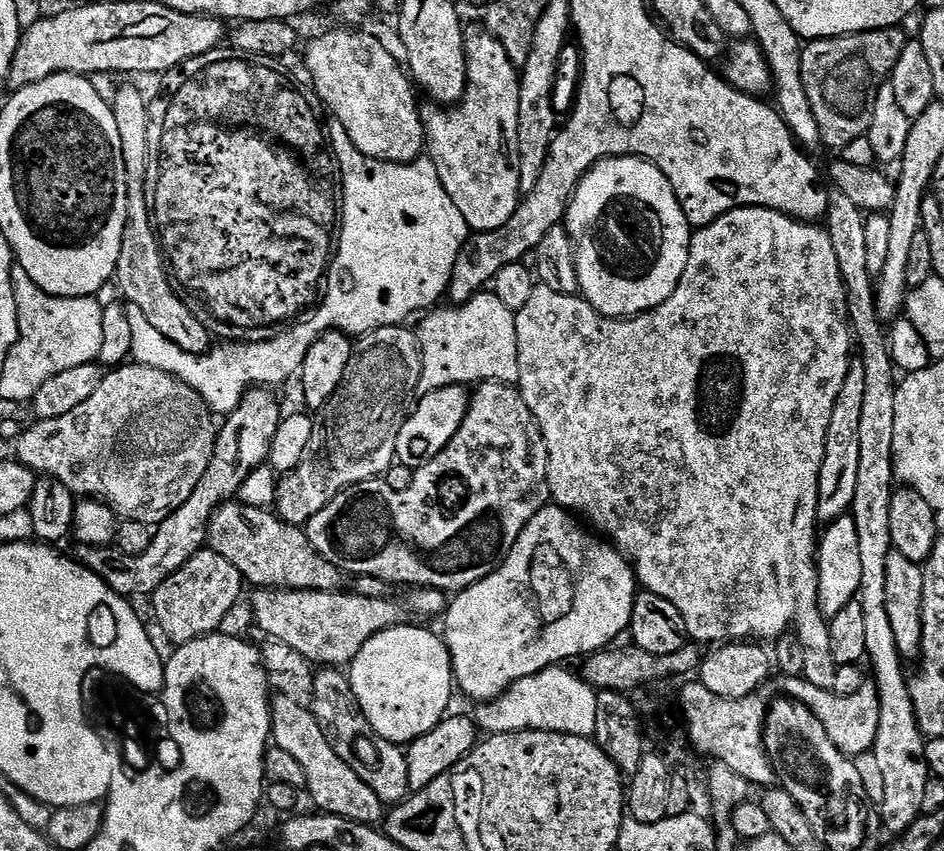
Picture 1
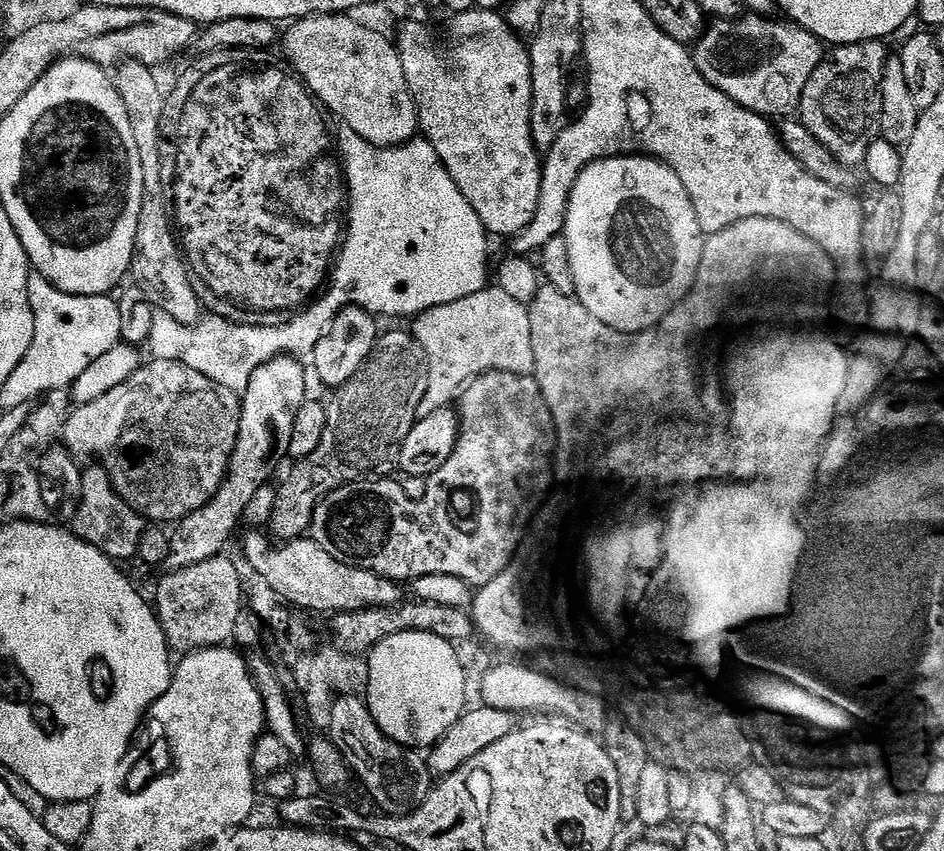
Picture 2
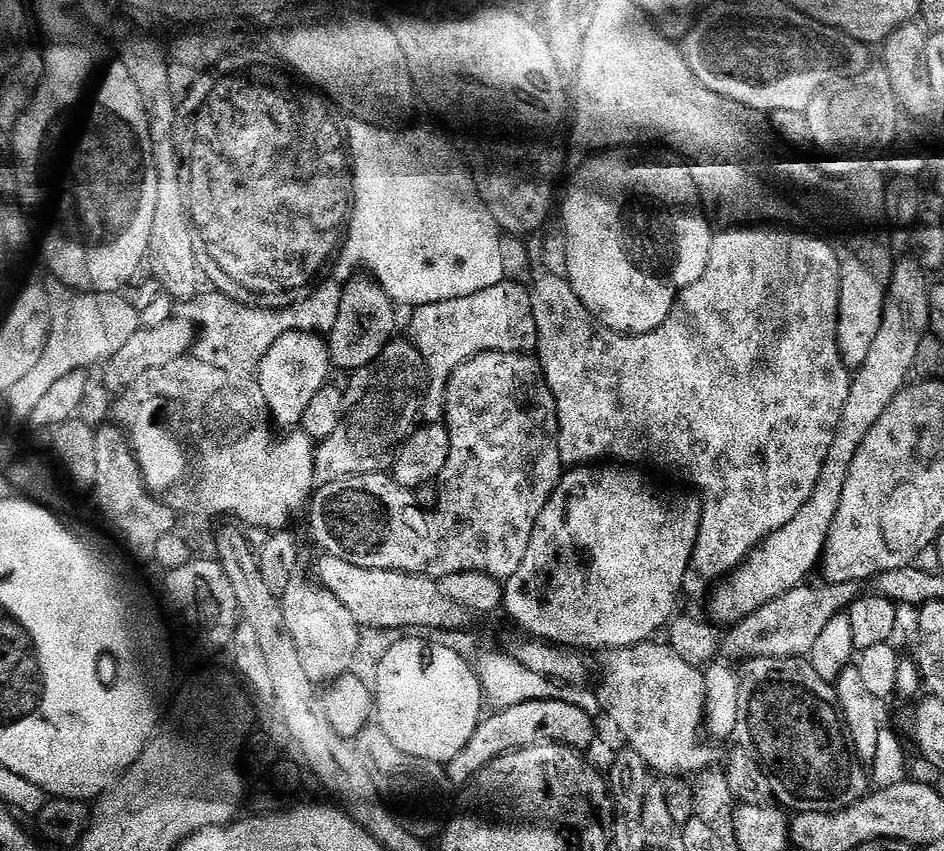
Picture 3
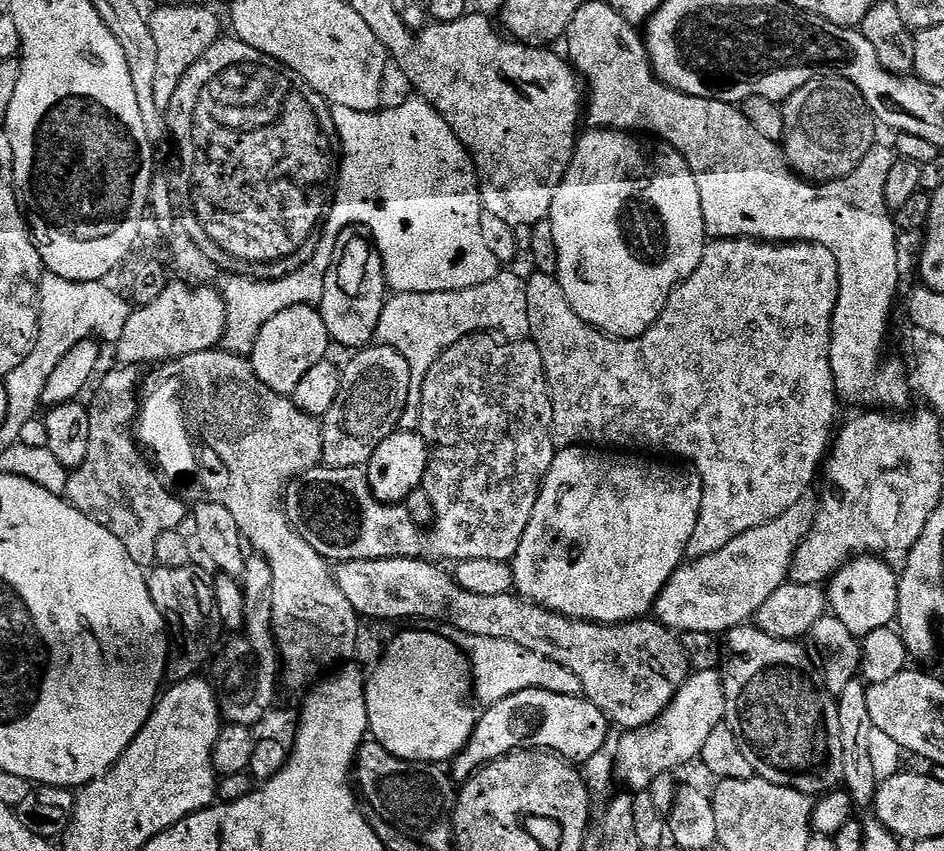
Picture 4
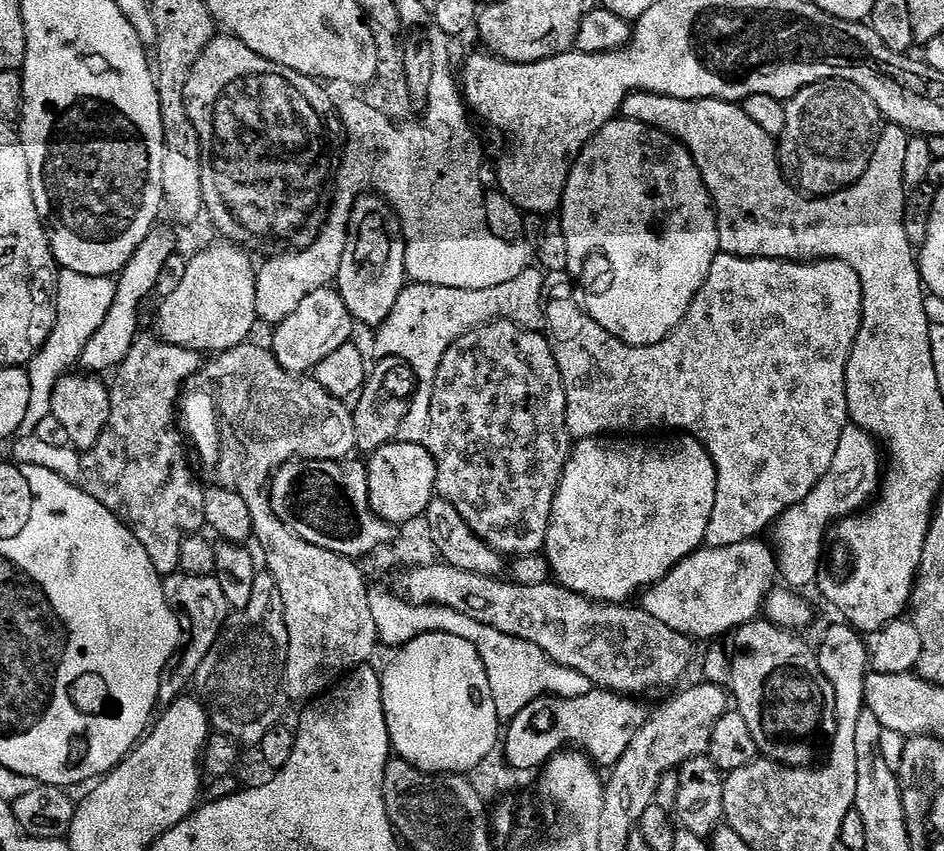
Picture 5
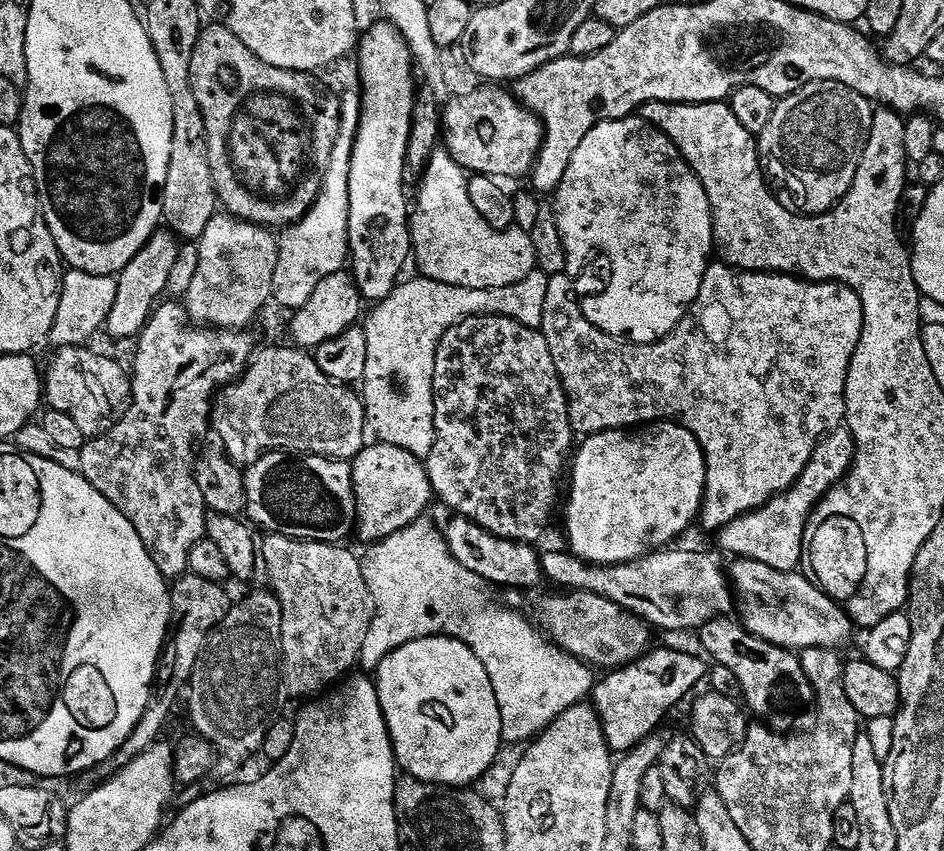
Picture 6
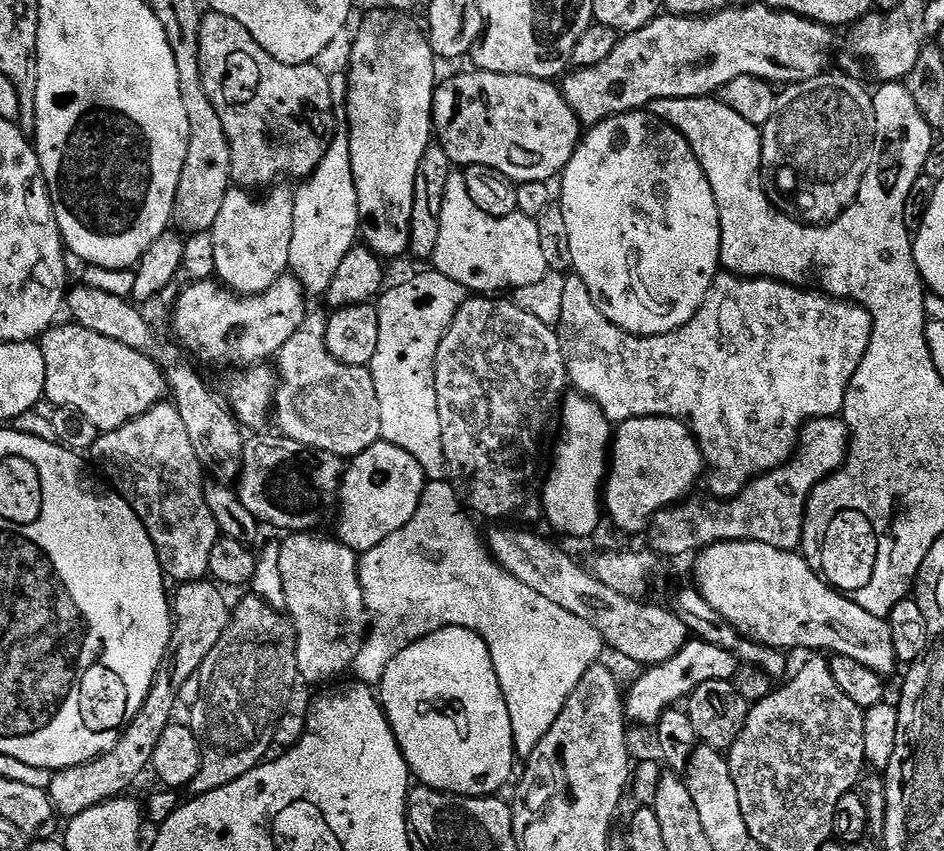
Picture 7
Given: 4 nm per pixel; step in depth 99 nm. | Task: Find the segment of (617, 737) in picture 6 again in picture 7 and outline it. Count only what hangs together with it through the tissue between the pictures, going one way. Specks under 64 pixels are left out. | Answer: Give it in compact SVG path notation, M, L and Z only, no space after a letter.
M689 639L682 646L682 650L674 654L674 658L645 667L641 671L644 673L633 682L632 689L629 692L627 689L624 696L624 715L631 723L633 720L636 724L655 726L665 711L691 696L695 688L702 686L702 682L735 681L737 667L737 658L730 650L714 646L705 640Z

